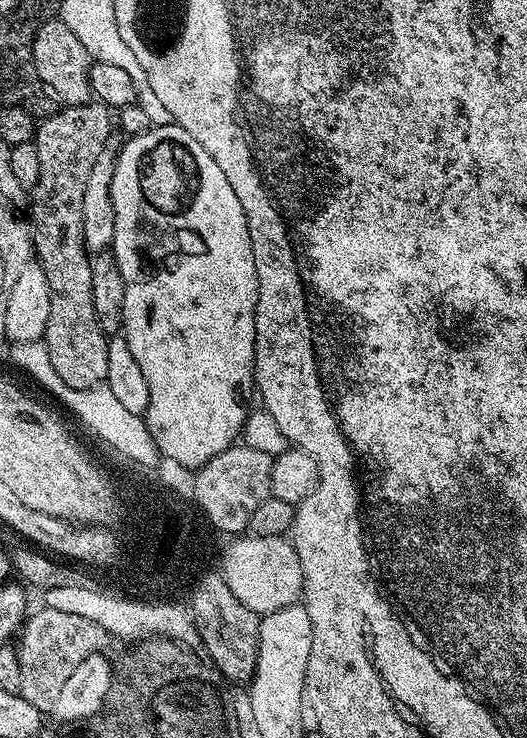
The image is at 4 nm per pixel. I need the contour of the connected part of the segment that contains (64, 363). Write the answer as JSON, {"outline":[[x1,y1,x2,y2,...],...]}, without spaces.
{"outline":[[89,102,87,104,73,104,71,106,64,106,61,107,56,113,54,113,54,115,43,117,43,119,41,119,39,123,37,123,36,134,34,137,34,143,36,149,38,150,38,182,30,190,30,227,32,229,32,250,35,259,39,261,42,270,45,271,46,281,49,282,49,290,52,295,50,298,49,321,46,322,42,342,48,348,48,353,50,354,50,362,54,366,54,370,58,370,58,376,62,378,62,382,66,382,66,386,70,386,71,388,94,388,97,384,103,384,106,381,106,350,108,349,109,337,102,330,102,326,98,326,98,314,94,314,94,290,90,286,90,270,92,269,92,261,90,259,90,253,88,249,84,246,84,235,82,234,82,194,86,194,86,182,90,178,90,170,92,169,92,167,94,167,94,162,98,162,98,154,102,154,102,150,107,147,107,140,110,139,113,134,114,116,113,113,110,111,108,105,101,104,99,102]]}

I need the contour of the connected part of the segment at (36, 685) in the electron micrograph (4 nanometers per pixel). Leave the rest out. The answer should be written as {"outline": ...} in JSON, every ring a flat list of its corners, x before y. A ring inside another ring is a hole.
{"outline":[[45,606,39,608,27,617,18,636,18,662,22,670,19,693,26,698,26,702,30,702,30,706,34,706,42,714,48,714,51,713,58,694,62,694,66,678,74,674,78,662,103,653,104,647,110,642,110,635,97,622,82,618,81,615,66,614,65,611]]}

